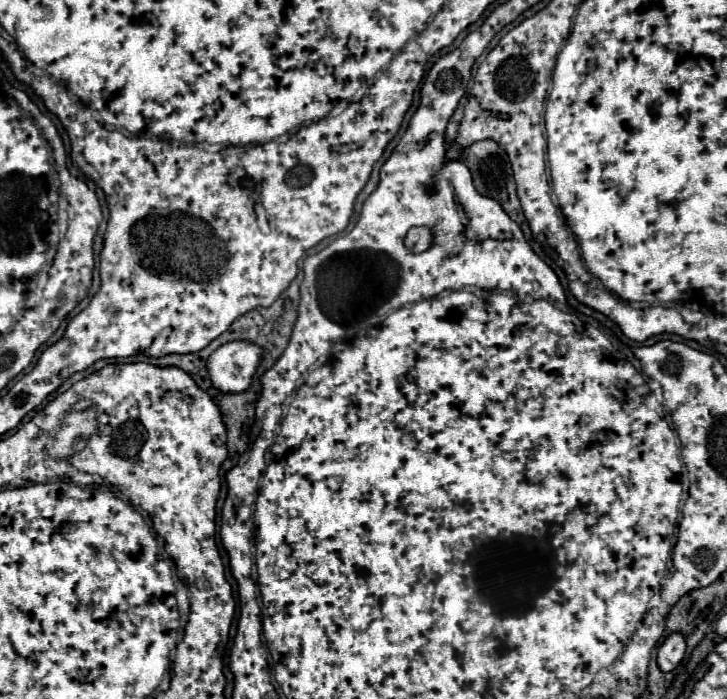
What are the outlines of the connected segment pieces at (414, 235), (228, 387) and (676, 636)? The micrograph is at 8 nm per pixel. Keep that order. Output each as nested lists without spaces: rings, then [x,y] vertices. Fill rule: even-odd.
[[[411,227],[405,237],[405,245],[413,253],[423,253],[433,245],[433,231],[429,227]]]
[[[229,341],[207,359],[209,379],[223,393],[243,393],[263,359],[263,347],[251,341]]]
[[[671,633],[659,647],[659,653],[657,653],[657,665],[663,673],[667,671],[673,671],[679,661],[683,659],[685,655],[685,639],[681,633]]]

